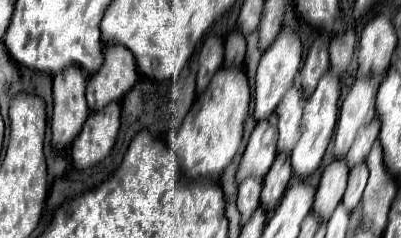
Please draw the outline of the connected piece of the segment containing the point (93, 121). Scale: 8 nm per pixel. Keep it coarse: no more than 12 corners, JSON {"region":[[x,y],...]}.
{"region":[[119,103],[87,117],[71,143],[79,169],[103,161],[119,131]]}

